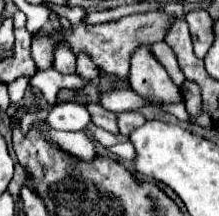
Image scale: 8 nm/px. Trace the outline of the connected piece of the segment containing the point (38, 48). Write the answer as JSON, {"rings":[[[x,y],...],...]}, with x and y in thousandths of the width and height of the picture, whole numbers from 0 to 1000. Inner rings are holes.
{"rings":[[[224,153],[205,162],[155,167],[142,199],[142,255],[169,301],[169,329],[233,319],[247,287],[247,185]]]}

